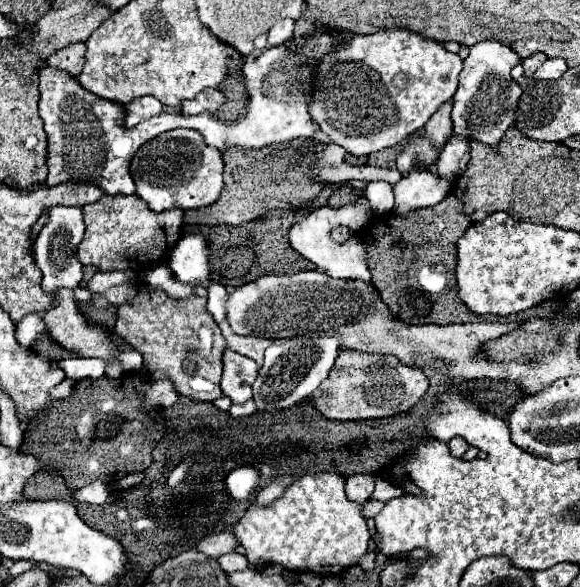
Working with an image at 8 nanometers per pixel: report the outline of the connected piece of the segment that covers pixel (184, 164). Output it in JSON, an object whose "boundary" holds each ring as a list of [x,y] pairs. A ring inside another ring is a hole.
{"boundary":[[[195,130],[165,132],[141,146],[131,162],[131,176],[137,184],[137,196],[147,202],[153,212],[171,208],[201,208],[213,204],[223,190],[221,152],[207,146]]]}

